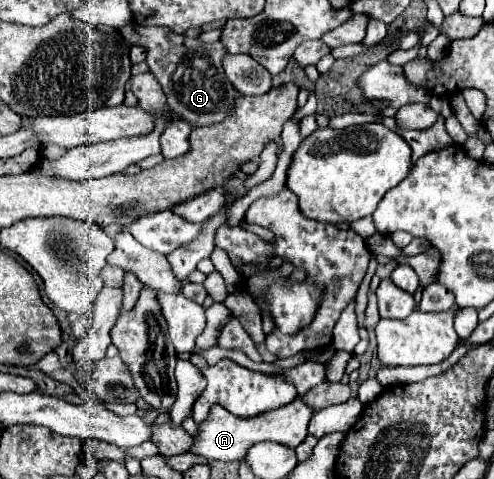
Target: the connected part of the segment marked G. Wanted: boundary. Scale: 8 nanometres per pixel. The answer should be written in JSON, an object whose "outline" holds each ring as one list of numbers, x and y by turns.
{"outline":[[128,25,122,29,122,35,128,43,148,47,146,63,152,75,162,85,168,97,168,107,196,127,224,121,238,99,236,87,228,81,222,69,222,57,226,55,226,47,220,41,202,43,200,39,176,35,170,29,156,29,156,27,146,27,142,31,138,29,140,27,136,25]]}

